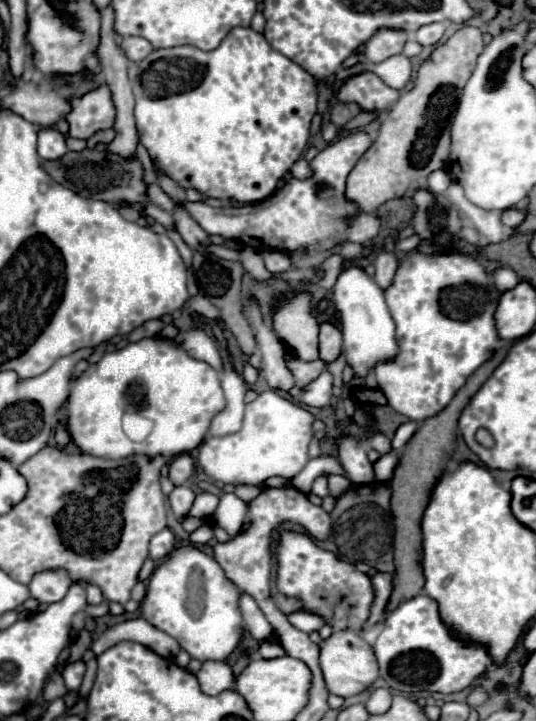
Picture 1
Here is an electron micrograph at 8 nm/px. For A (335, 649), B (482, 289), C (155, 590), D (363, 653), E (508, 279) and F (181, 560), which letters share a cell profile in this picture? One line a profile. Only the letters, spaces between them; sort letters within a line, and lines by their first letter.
A D
B
C F
E

